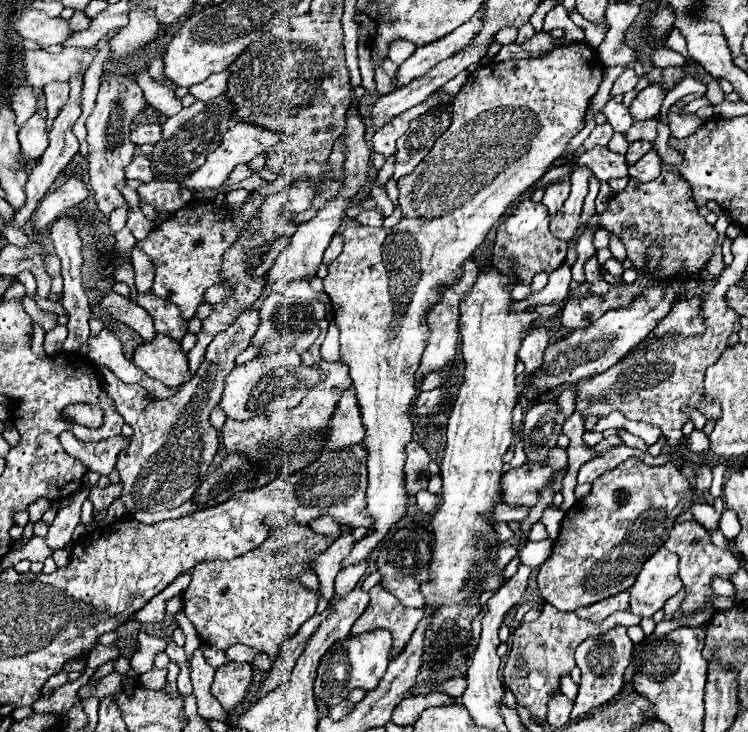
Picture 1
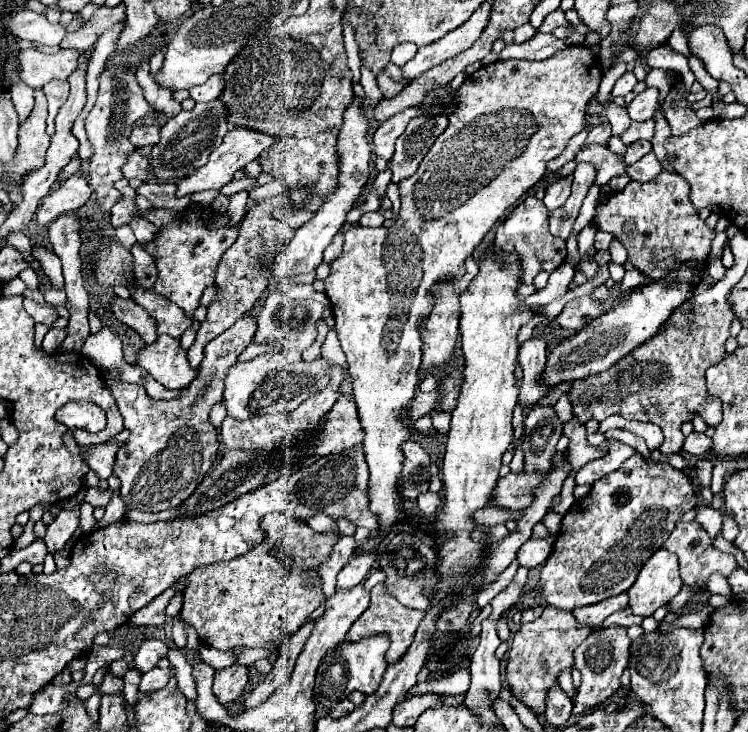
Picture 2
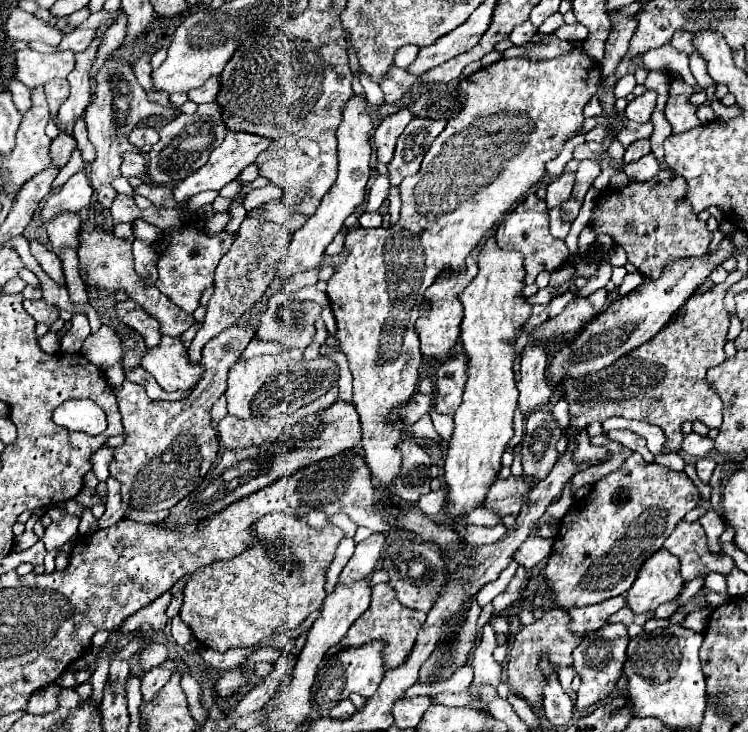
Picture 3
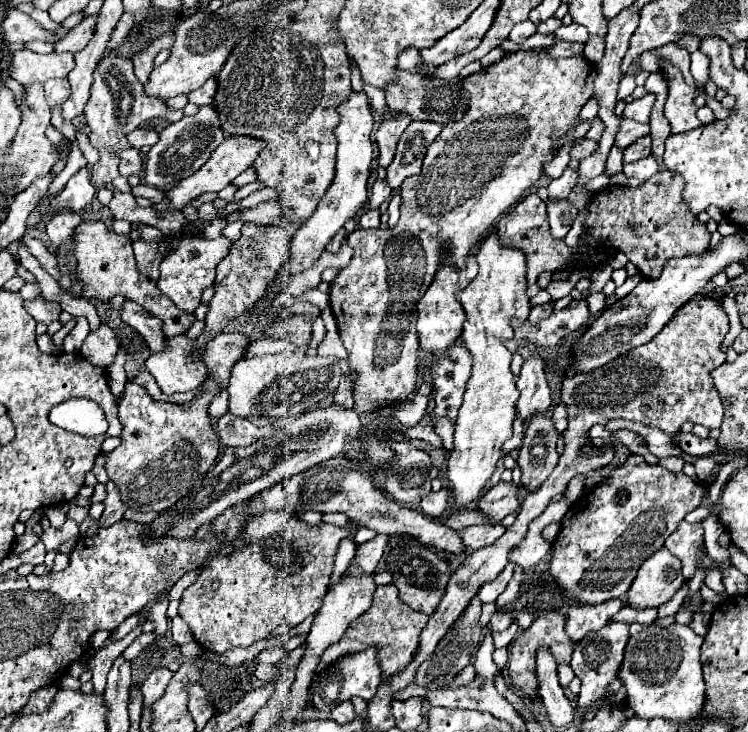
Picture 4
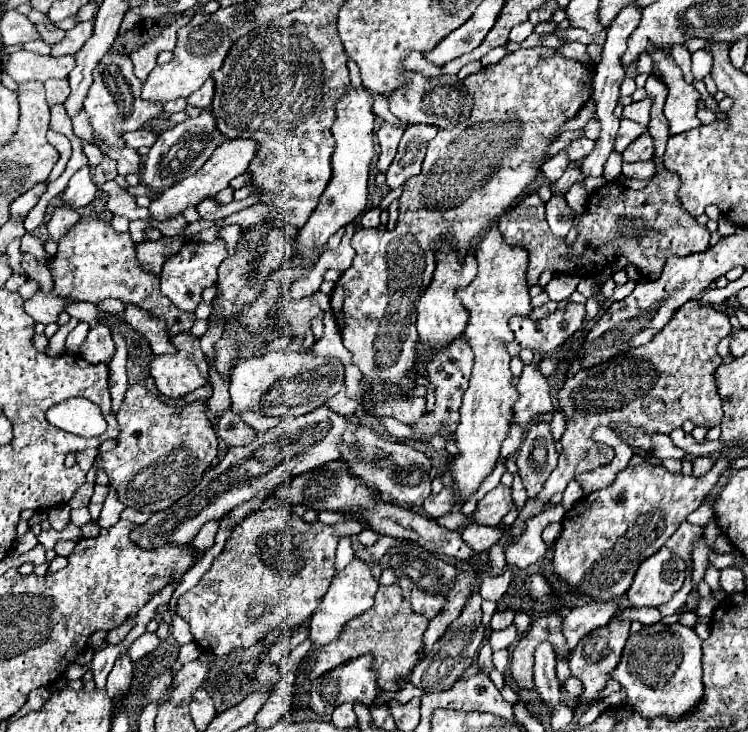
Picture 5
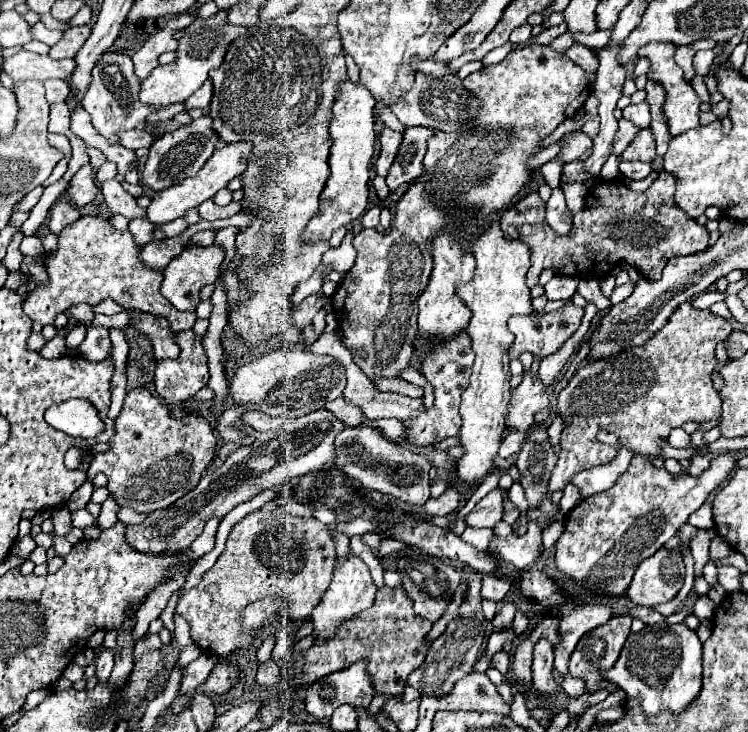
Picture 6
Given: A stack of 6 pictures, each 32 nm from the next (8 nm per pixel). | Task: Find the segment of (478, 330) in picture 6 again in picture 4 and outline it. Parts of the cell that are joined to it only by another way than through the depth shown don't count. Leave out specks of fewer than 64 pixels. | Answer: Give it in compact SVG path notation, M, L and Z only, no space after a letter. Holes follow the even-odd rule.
M492 230L492 234L482 242L476 258L480 266L478 276L458 294L466 312L460 338L472 354L472 374L456 418L454 448L448 456L446 476L454 498L454 510L464 510L468 504L478 502L484 496L484 488L502 458L502 446L512 436L518 388L510 370L512 352L504 346L504 340L514 338L512 320L526 320L530 314L524 252L502 248Z

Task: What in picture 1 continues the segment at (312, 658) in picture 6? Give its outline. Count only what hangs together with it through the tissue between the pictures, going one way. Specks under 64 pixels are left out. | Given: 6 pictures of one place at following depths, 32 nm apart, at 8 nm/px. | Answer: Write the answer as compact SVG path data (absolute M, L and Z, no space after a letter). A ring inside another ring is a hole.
M378 584L370 590L370 604L352 626L352 634L386 628L392 632L394 638L392 654L398 654L404 648L404 644L410 640L416 624L422 618L424 618L424 608L402 606L400 600L396 600L396 596L392 596Z

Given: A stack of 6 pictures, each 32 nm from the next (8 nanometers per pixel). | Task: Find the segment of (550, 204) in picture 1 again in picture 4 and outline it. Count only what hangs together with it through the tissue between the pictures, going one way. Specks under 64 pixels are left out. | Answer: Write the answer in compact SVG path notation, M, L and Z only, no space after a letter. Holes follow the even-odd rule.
M566 168L560 178L556 178L556 180L550 182L550 186L548 186L548 202L552 202L552 200L568 200L570 192L572 192L572 188L576 184L576 180L578 180L576 170Z

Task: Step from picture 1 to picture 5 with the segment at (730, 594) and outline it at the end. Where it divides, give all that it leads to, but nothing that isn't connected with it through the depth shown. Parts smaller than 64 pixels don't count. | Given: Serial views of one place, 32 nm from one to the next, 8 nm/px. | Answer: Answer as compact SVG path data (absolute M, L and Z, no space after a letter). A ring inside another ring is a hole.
M712 564L706 568L706 584L712 588L712 590L722 590L722 586L720 586L720 570L716 570L716 568L712 568Z

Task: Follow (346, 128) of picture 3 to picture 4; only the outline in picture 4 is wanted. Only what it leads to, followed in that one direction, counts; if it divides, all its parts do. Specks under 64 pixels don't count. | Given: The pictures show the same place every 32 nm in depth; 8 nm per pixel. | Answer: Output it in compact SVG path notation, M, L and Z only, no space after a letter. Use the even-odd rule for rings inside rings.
M352 92L352 96L346 102L340 104L338 112L340 112L340 124L334 130L334 136L338 140L336 178L334 178L332 186L328 188L328 192L322 196L316 212L294 234L290 258L282 264L280 272L298 274L298 272L304 272L304 270L312 268L318 262L324 248L328 246L328 242L344 226L344 222L348 218L352 218L368 200L366 184L368 184L368 176L370 176L370 160L372 160L370 132L374 128L374 120L372 120L372 114L370 114L370 104L368 104L366 94L364 92L360 92L360 94Z

